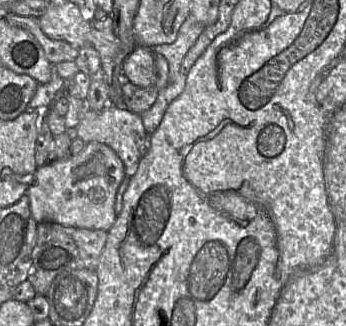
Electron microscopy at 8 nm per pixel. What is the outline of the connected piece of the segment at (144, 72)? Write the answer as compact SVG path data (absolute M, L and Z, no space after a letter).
M136 46L122 64L123 80L138 87L155 85L155 64L152 48Z

